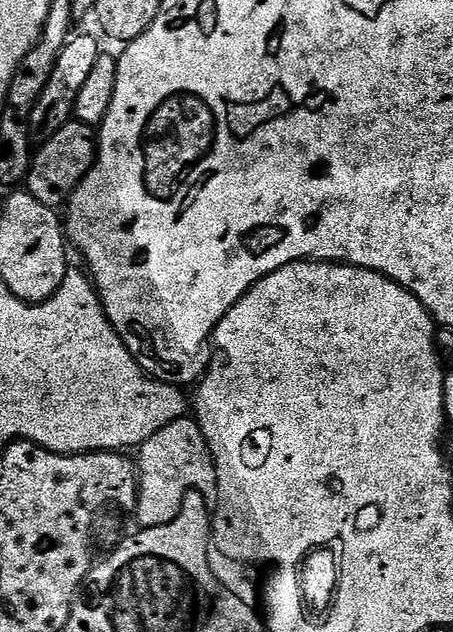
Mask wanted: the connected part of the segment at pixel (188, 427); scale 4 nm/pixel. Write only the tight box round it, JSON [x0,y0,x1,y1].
[134,415,218,529]

